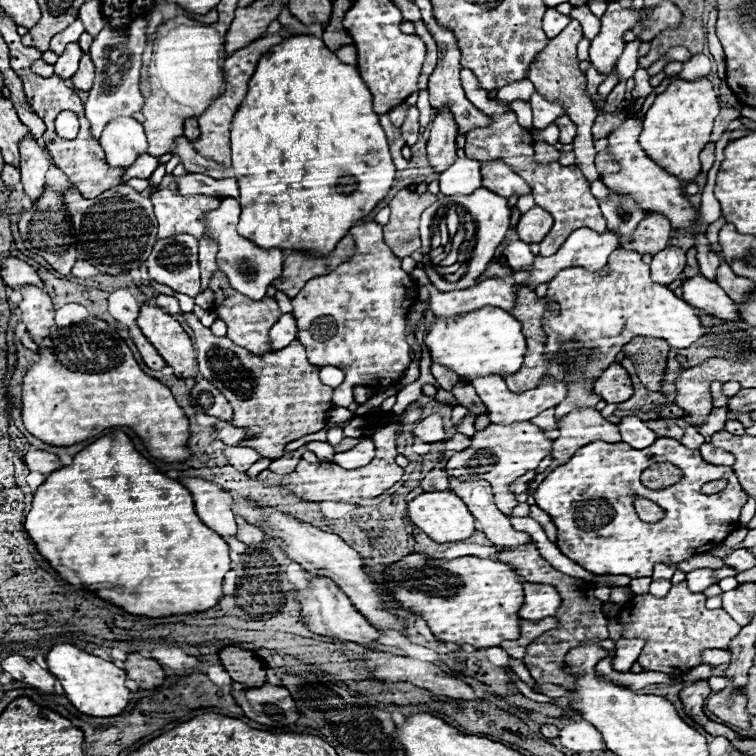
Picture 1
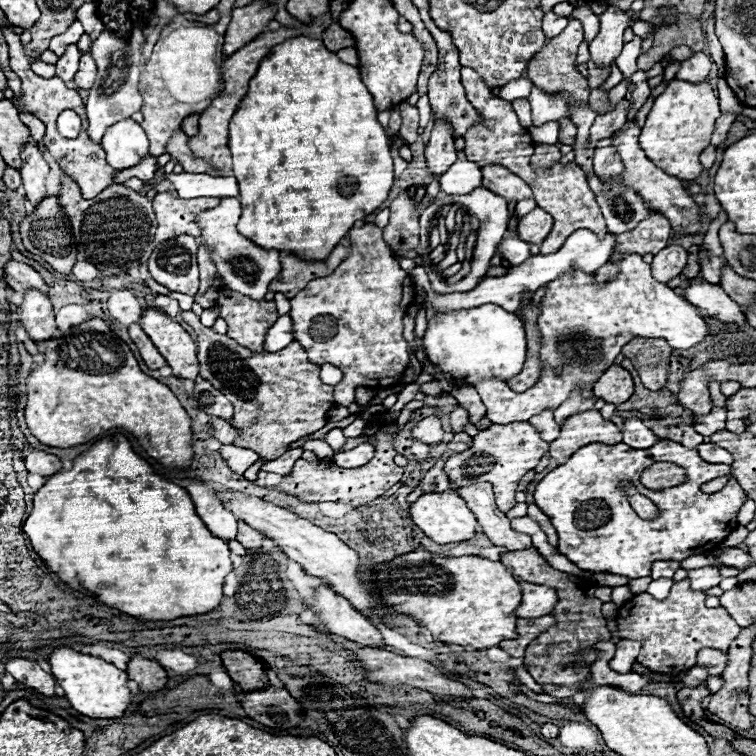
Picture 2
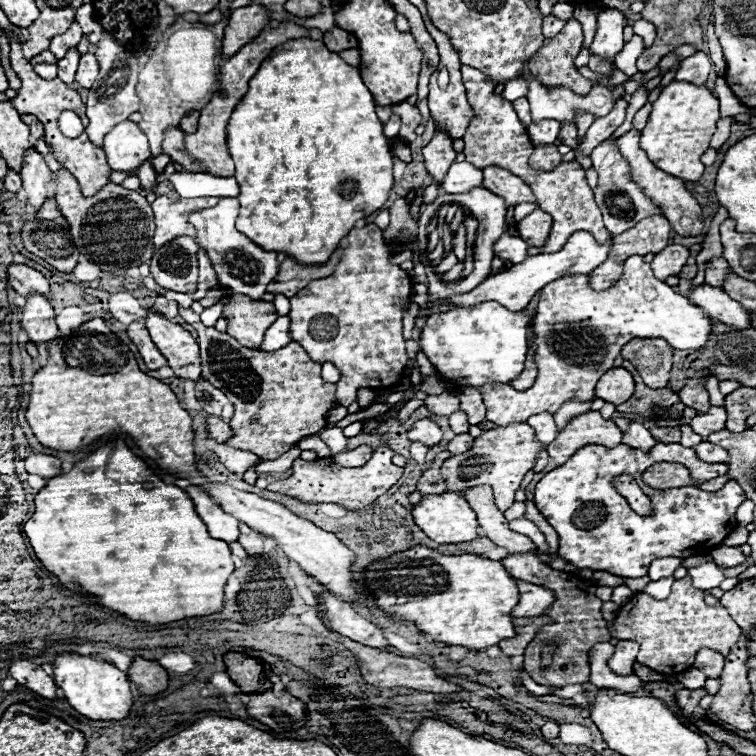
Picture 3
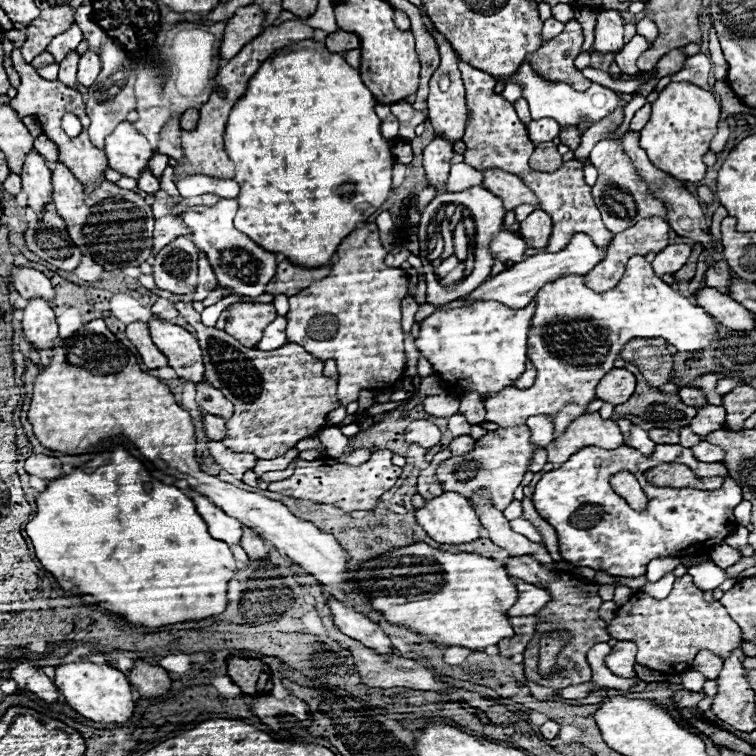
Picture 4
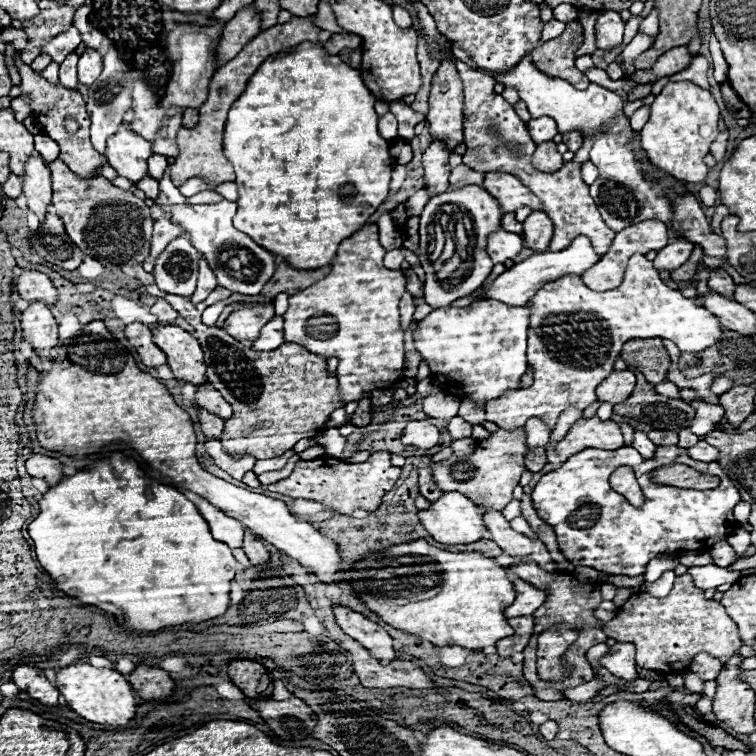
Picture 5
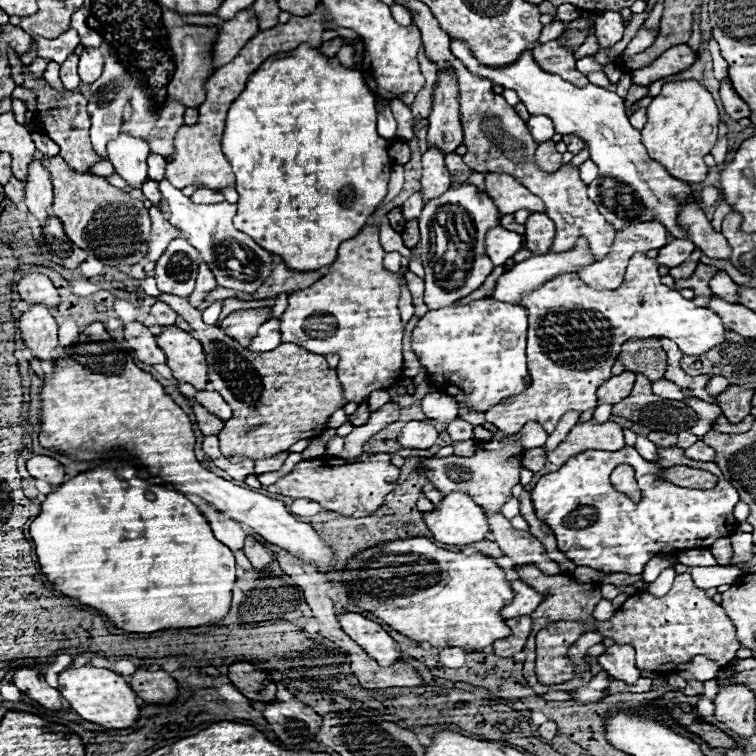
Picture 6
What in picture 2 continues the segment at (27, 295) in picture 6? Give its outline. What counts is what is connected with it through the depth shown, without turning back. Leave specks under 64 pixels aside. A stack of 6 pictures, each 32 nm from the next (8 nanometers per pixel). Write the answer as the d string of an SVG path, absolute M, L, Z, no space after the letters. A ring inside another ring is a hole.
M14 260L6 264L6 282L16 292L24 292L26 288L40 288L42 292L48 292L48 284L32 266Z

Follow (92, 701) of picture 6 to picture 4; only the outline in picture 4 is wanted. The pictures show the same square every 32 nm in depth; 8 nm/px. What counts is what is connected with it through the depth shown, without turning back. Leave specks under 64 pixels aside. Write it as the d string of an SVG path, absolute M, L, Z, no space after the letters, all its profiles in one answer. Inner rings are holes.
M84 658L78 662L56 666L54 684L62 690L70 708L74 708L80 716L92 722L106 722L106 724L124 724L134 712L134 698L132 688L126 676L112 668L112 666L96 666Z

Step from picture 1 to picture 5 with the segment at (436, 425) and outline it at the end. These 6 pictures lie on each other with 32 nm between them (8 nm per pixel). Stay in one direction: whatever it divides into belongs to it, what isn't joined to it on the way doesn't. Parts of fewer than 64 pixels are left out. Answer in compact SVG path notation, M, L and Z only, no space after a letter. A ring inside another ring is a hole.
M412 420L406 424L400 436L400 442L404 446L416 446L416 448L428 450L438 444L438 438L440 438L440 432L428 420Z

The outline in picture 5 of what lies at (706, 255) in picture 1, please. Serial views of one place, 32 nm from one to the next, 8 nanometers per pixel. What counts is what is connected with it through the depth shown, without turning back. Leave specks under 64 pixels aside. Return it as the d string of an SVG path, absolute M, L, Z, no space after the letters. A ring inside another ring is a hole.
M722 268L712 270L708 286L710 286L710 290L718 292L720 296L726 296L728 300L734 300L734 288L736 288L736 284L732 282L732 278L728 276L726 270L722 270Z

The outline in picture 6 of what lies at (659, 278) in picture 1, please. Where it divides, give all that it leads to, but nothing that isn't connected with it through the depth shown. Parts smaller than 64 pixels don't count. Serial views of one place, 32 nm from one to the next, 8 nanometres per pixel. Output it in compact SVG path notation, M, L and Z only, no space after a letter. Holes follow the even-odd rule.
M674 240L670 244L666 244L660 254L658 254L658 264L660 266L668 266L668 268L674 268L678 264L682 264L684 260L688 260L690 252L694 250L694 244L690 240Z

